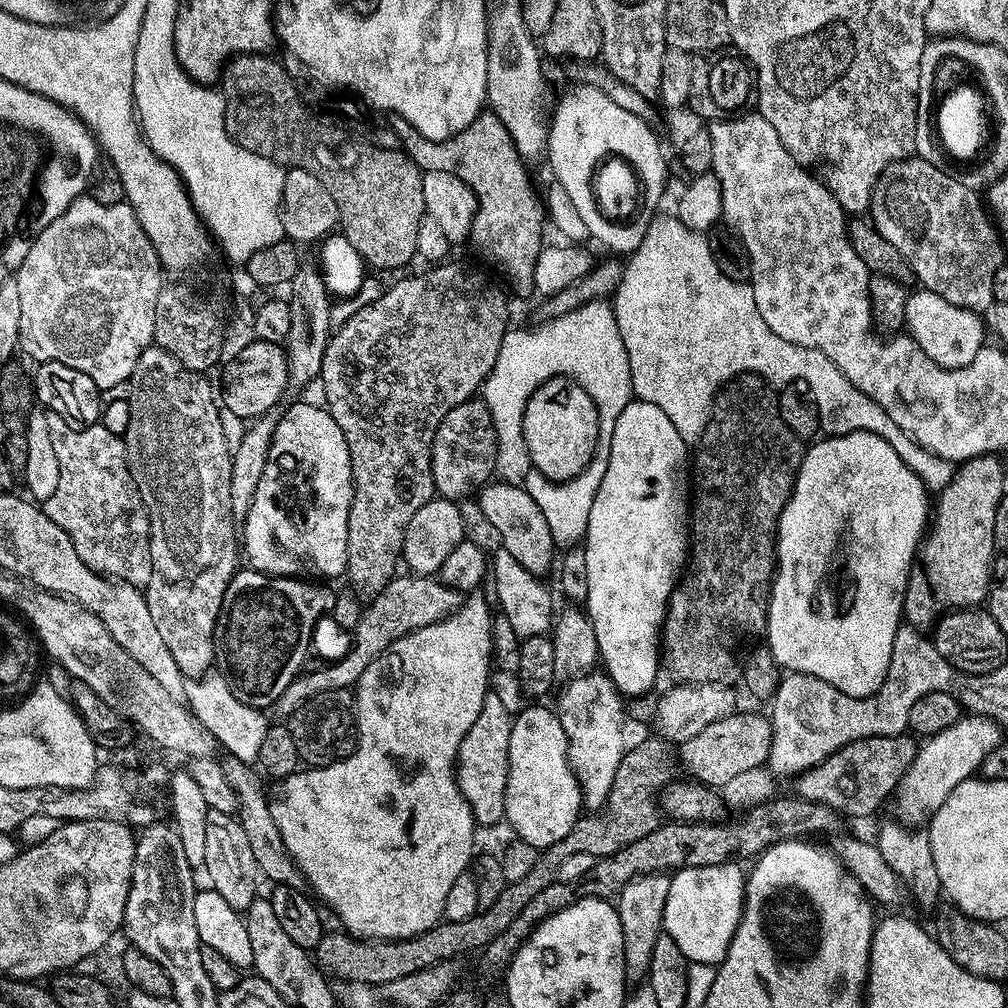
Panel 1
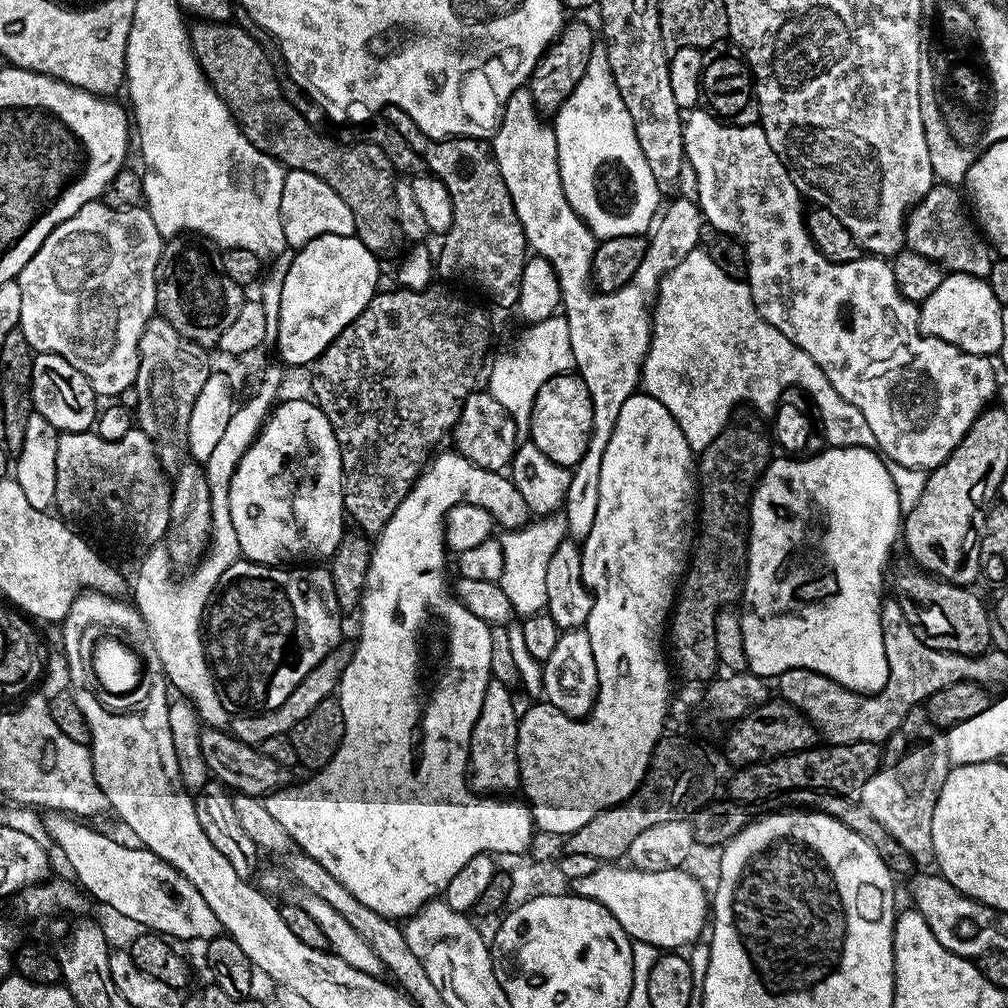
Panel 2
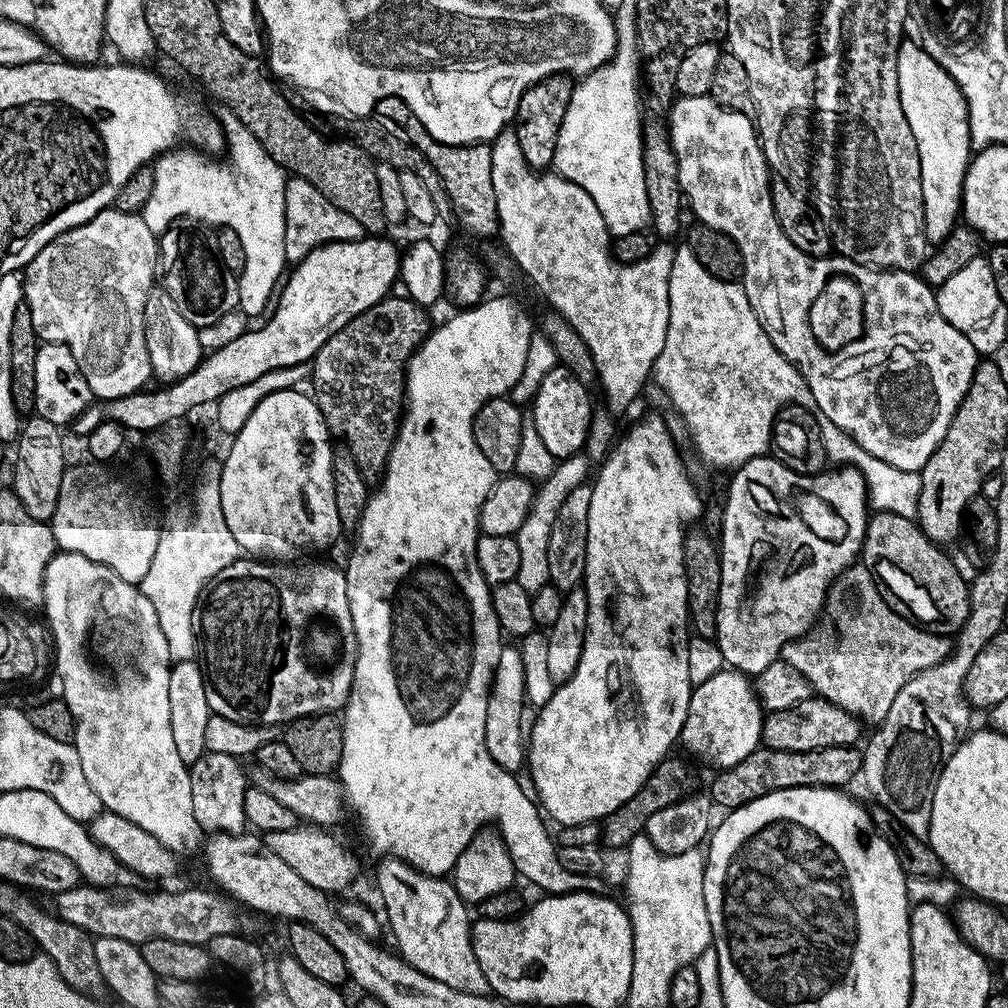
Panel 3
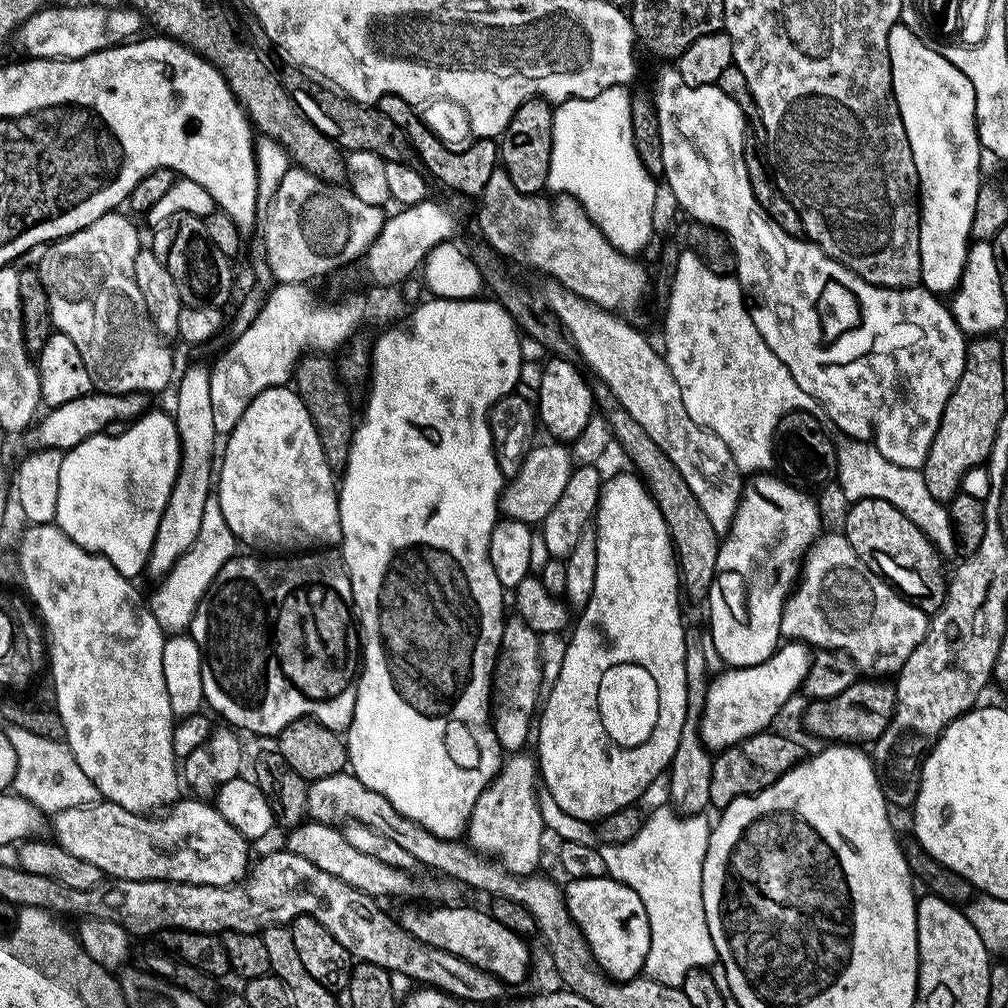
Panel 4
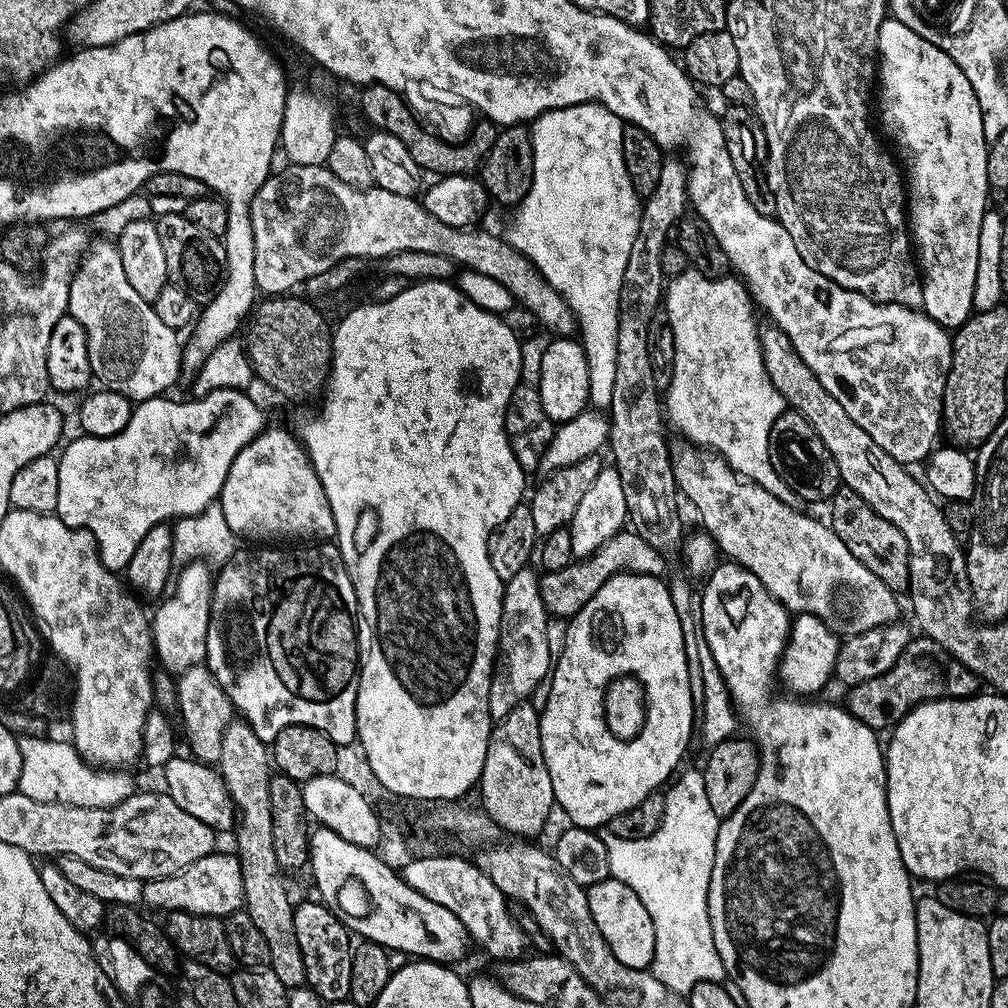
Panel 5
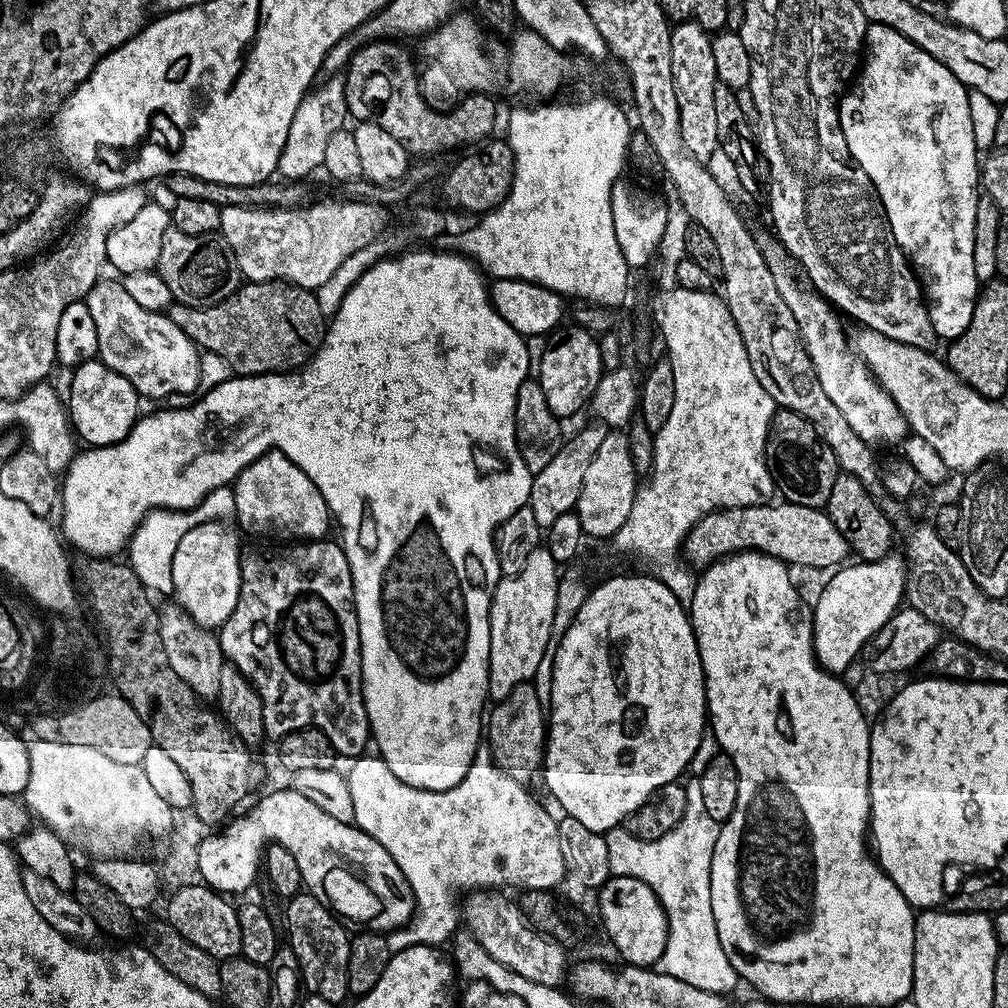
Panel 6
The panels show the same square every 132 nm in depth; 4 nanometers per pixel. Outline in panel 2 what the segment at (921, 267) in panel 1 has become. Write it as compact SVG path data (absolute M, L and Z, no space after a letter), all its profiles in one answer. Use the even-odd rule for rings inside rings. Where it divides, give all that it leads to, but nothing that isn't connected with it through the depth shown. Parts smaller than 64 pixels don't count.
M937 183L907 213L904 238L911 251L942 262L949 273L961 272L967 276L986 278L994 263L993 249L987 239L978 235L977 225L966 207L965 197L950 184Z

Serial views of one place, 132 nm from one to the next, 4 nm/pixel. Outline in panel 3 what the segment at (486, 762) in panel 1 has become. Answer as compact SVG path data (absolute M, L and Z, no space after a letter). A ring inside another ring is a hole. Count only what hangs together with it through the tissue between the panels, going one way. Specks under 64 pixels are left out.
M501 647L498 654L498 666L492 671L492 687L488 689L486 702L486 750L490 750L490 758L502 766L502 770L513 774L519 773L526 764L526 720L524 724L524 708L526 709L526 678L524 677L523 654L519 647Z

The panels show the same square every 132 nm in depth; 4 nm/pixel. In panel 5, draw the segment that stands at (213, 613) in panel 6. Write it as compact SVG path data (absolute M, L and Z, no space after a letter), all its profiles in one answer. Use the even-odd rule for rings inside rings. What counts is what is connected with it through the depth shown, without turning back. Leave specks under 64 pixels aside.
M204 562L183 565L174 580L176 593L172 597L169 595L159 601L160 609L157 610L156 616L154 612L150 620L155 655L159 663L161 660L169 668L165 669L172 674L179 674L185 672L190 666L205 663L206 634L210 622L214 583L213 569L208 569L206 565L207 563Z

